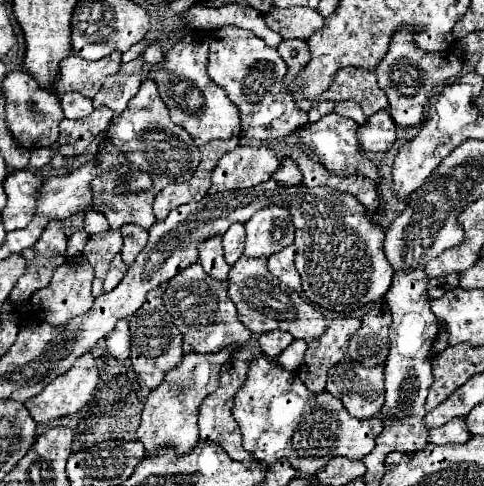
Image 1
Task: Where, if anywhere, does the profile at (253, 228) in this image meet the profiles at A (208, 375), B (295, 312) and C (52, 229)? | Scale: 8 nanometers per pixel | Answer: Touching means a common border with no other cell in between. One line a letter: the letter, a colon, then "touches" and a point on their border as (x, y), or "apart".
A: apart
B: touches (255, 257)
C: apart

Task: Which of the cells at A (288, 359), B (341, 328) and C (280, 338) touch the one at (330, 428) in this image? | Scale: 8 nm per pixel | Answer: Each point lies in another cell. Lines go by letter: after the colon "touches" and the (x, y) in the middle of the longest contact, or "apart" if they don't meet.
A: touches (283, 367)
B: touches (306, 385)
C: touches (268, 356)

